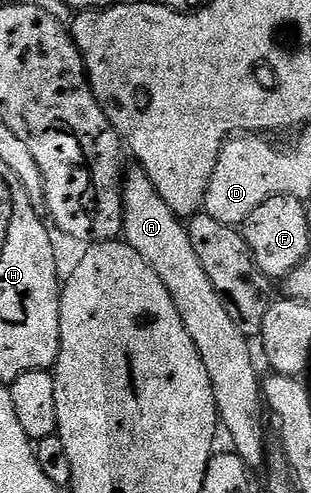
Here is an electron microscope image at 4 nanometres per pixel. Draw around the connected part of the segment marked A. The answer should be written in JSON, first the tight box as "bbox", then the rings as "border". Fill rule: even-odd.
{"bbox":[121,166,267,469],"border":[[[130,166],[123,175],[121,200],[123,201],[124,242],[128,243],[135,253],[147,261],[147,265],[163,281],[167,293],[171,293],[171,301],[175,301],[175,309],[179,309],[179,317],[191,337],[191,341],[199,349],[199,357],[203,357],[203,365],[207,365],[207,377],[211,377],[211,385],[217,402],[217,414],[220,426],[229,434],[232,450],[247,464],[250,469],[264,464],[267,459],[265,447],[265,427],[261,422],[267,416],[263,406],[263,379],[257,376],[257,367],[253,364],[253,351],[249,348],[250,340],[239,329],[235,329],[235,321],[227,314],[219,293],[215,293],[215,285],[211,285],[199,256],[191,245],[188,226],[167,209],[167,201],[159,197],[155,185],[151,185],[151,177],[143,168]]]}

